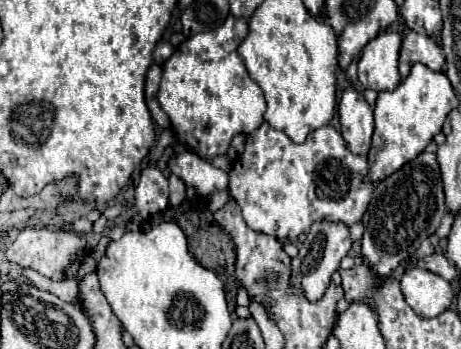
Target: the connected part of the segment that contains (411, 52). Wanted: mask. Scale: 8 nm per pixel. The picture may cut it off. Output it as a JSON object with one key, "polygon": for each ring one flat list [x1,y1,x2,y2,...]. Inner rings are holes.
{"polygon":[[409,32,403,38,403,46,401,46,401,56,399,56,399,72,405,78,411,70,413,64,425,64,427,68,431,68,433,72,443,72,445,66,445,56,441,46,425,34,419,32]]}

